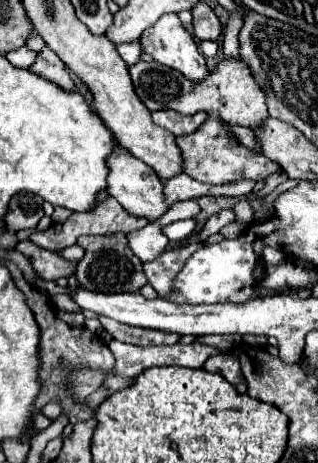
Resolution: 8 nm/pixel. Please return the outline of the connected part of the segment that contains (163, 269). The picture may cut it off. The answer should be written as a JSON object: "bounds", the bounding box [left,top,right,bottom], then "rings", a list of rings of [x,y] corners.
{"bounds":[144,244,200,298],"rings":[[[188,244],[188,246],[182,246],[178,250],[170,250],[168,248],[154,262],[146,262],[144,264],[146,278],[154,286],[154,290],[158,292],[160,298],[172,294],[170,290],[174,288],[176,274],[184,268],[184,264],[190,258],[190,254],[194,254],[194,250],[198,250],[198,248],[200,248],[200,244]]]}

